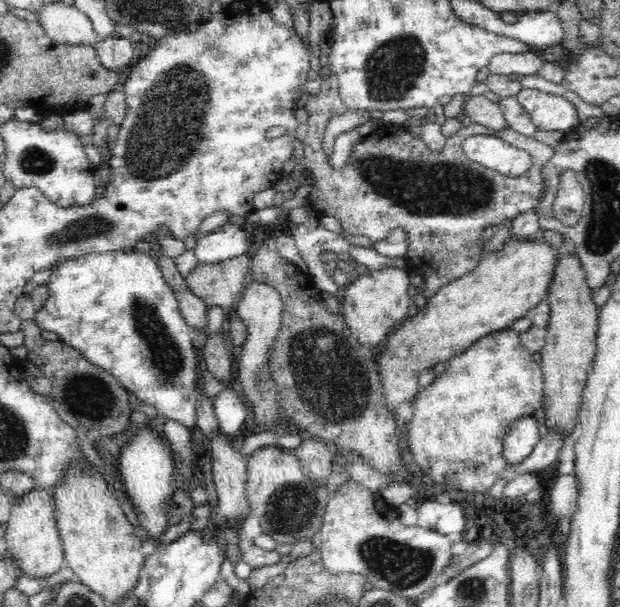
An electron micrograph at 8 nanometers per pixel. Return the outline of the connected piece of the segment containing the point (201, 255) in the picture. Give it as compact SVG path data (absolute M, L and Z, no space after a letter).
M228 221L206 236L197 238L194 254L199 262L206 264L244 255L248 252L248 237L245 227Z

